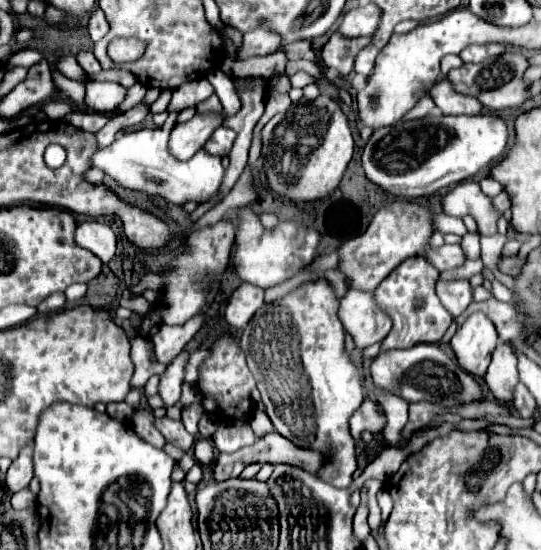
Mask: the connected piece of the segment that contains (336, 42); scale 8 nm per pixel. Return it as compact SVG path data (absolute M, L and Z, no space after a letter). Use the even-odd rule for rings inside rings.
M334 32L322 48L322 60L328 68L336 68L342 76L354 70L354 60L358 52L370 44L370 38L348 38Z

